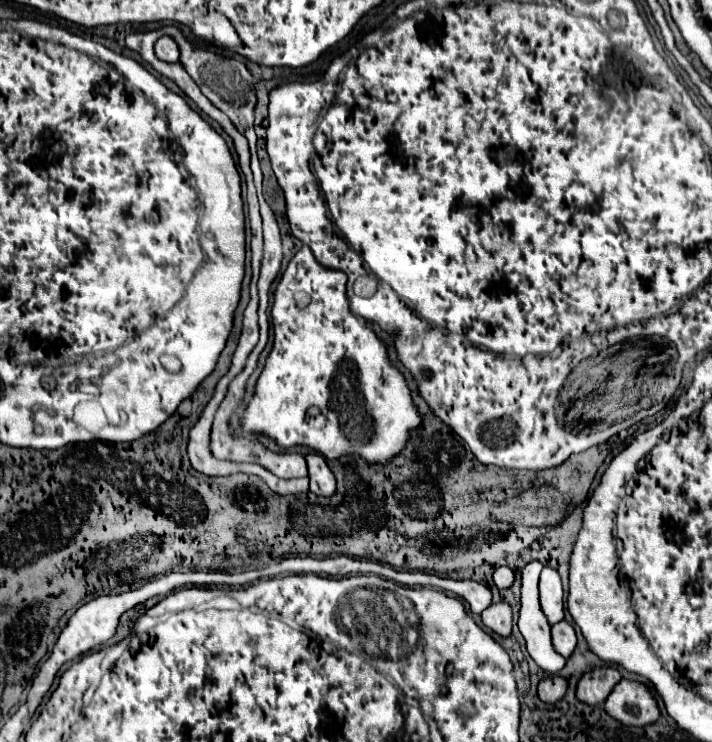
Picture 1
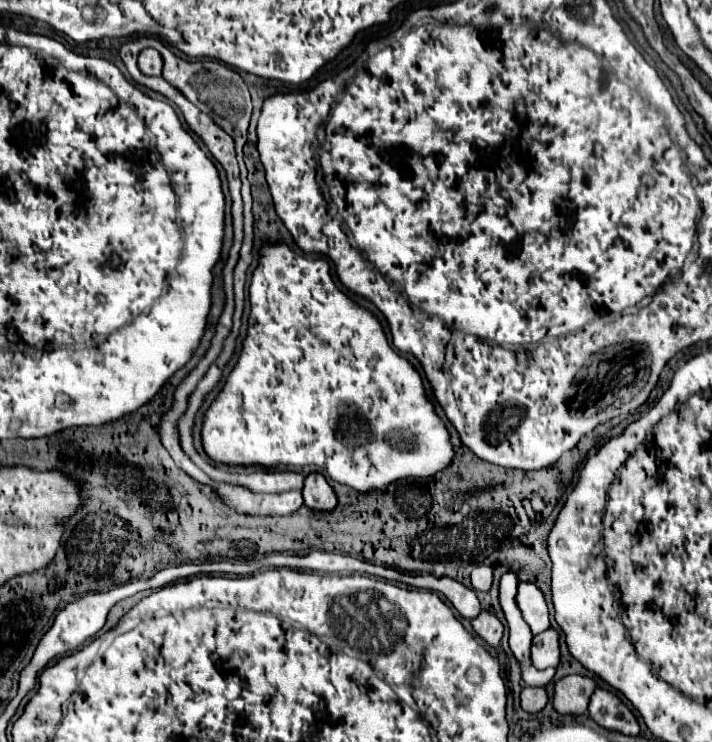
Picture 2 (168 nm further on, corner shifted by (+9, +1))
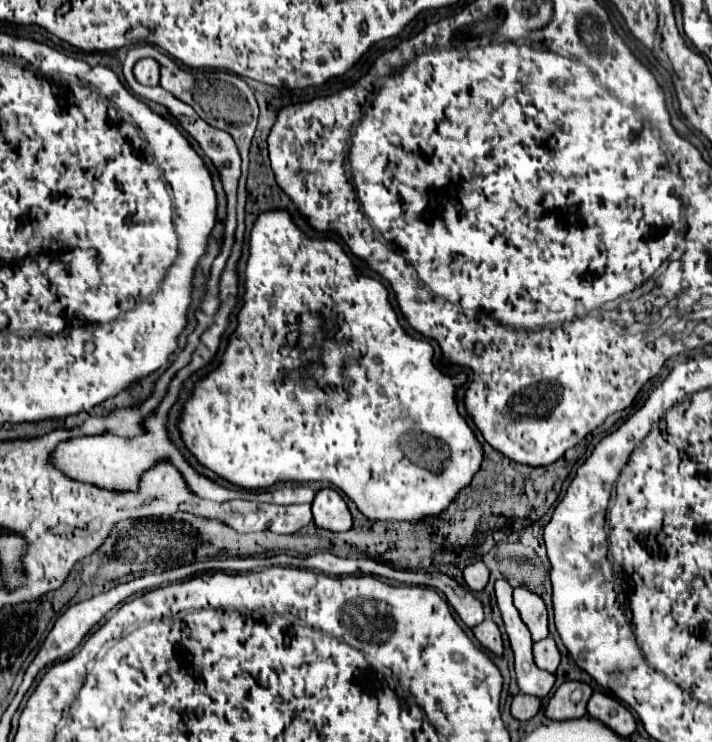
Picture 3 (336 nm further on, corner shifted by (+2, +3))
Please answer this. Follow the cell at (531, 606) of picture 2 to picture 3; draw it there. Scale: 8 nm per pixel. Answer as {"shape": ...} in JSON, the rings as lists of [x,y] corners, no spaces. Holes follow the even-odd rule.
{"shape":[[[524,587],[514,589],[514,607],[518,609],[522,621],[532,633],[532,641],[542,641],[548,637],[548,613],[544,601]]]}

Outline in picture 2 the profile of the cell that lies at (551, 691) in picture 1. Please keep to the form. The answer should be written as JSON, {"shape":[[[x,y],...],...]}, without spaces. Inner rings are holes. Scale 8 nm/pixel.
{"shape":[[[525,687],[521,691],[521,707],[527,713],[541,711],[547,705],[547,701],[549,701],[549,697],[547,697],[545,687]]]}

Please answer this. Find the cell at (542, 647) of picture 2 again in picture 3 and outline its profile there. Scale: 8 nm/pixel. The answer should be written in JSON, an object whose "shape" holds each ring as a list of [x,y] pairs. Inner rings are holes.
{"shape":[[[552,637],[534,643],[534,663],[548,673],[556,673],[560,663],[560,653]]]}

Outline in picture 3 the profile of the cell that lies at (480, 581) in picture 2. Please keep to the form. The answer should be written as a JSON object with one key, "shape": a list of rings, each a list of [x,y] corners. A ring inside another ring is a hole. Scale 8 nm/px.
{"shape":[[[474,561],[470,565],[464,567],[462,571],[462,577],[464,577],[464,583],[472,589],[472,591],[482,591],[488,583],[488,569],[482,561]]]}

